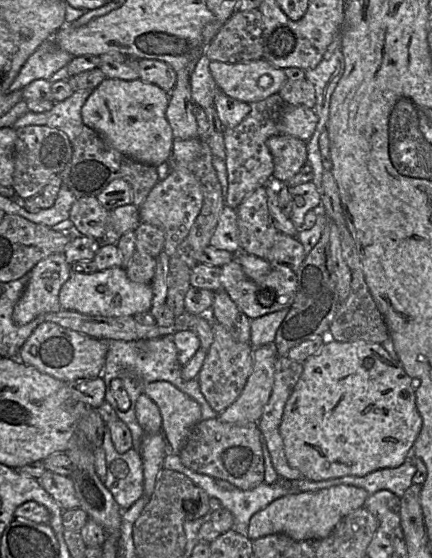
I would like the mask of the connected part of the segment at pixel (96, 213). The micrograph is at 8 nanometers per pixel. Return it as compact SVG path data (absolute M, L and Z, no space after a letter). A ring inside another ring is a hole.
M81 197L73 203L68 219L73 223L77 235L95 238L103 244L116 245L120 236L110 229L109 217L110 211L96 197Z

